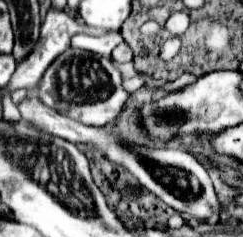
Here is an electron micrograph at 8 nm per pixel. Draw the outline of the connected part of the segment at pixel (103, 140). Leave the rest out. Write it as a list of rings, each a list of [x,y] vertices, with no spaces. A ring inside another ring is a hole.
[[[28,97],[20,103],[20,113],[24,121],[34,123],[40,131],[46,131],[54,137],[62,137],[70,143],[84,143],[98,149],[110,163],[124,167],[128,173],[132,173],[142,187],[152,191],[158,199],[162,199],[166,205],[170,205],[176,211],[188,213],[198,219],[208,219],[212,213],[220,213],[224,207],[218,201],[218,195],[214,191],[214,185],[210,181],[208,171],[196,161],[194,155],[182,149],[170,149],[170,147],[148,147],[140,143],[132,143],[130,139],[122,137],[120,133],[108,129],[108,127],[90,127],[84,123],[78,123],[70,117],[60,115],[58,111],[42,105],[38,97]]]

